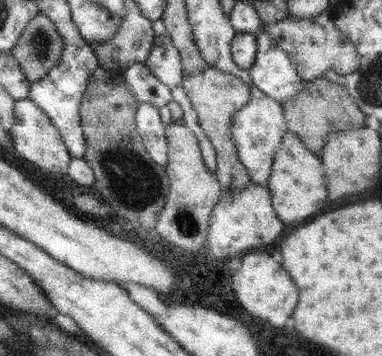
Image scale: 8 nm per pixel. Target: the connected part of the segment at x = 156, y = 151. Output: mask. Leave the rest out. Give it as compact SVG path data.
M141 103L136 114L137 130L141 133L145 147L152 160L163 167L168 167L168 136L166 126L161 120L159 107L151 103Z

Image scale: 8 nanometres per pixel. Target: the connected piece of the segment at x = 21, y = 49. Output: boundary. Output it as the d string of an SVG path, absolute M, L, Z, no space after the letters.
M37 15L29 22L19 43L11 53L32 82L44 79L61 62L65 41L57 25L47 15Z

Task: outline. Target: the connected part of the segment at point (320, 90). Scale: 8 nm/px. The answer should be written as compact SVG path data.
M322 76L312 81L303 81L303 86L297 90L297 94L281 103L281 107L288 130L298 135L305 147L318 157L321 154L319 150L324 145L324 136L329 132L365 127L365 114L349 97L345 87L329 82Z

